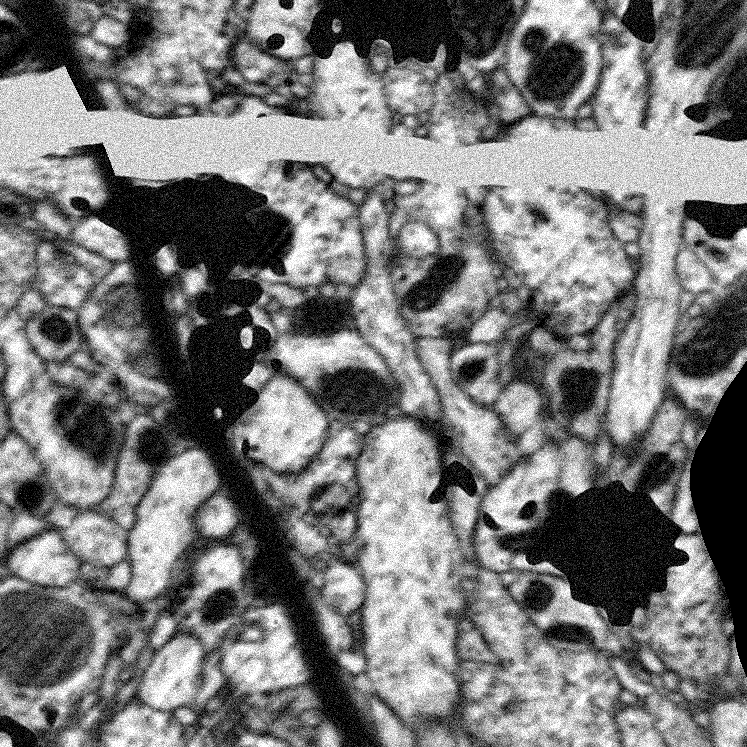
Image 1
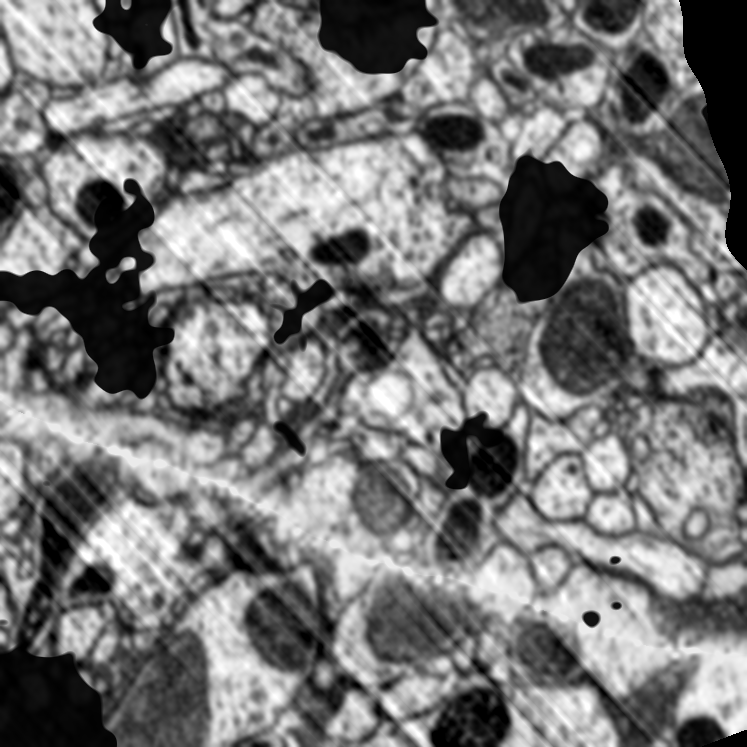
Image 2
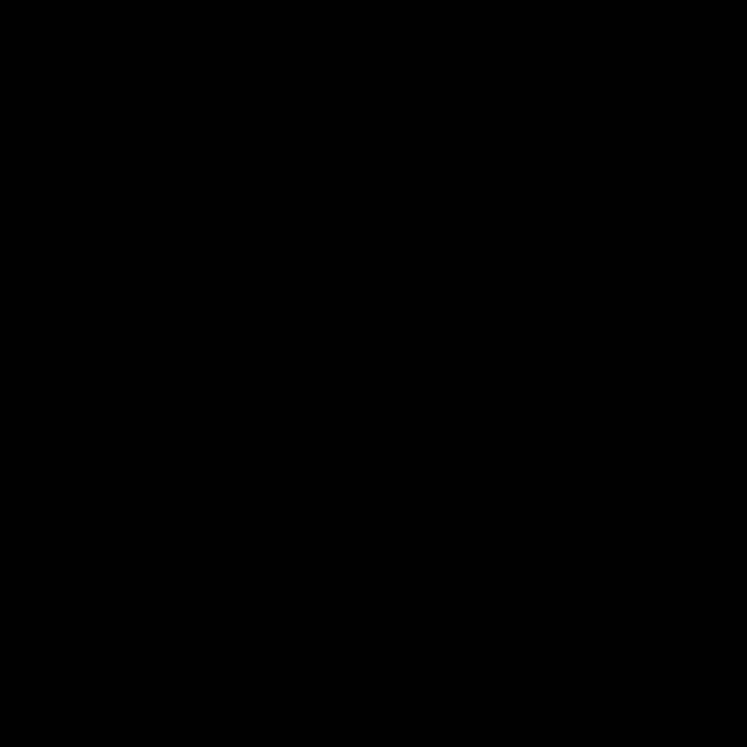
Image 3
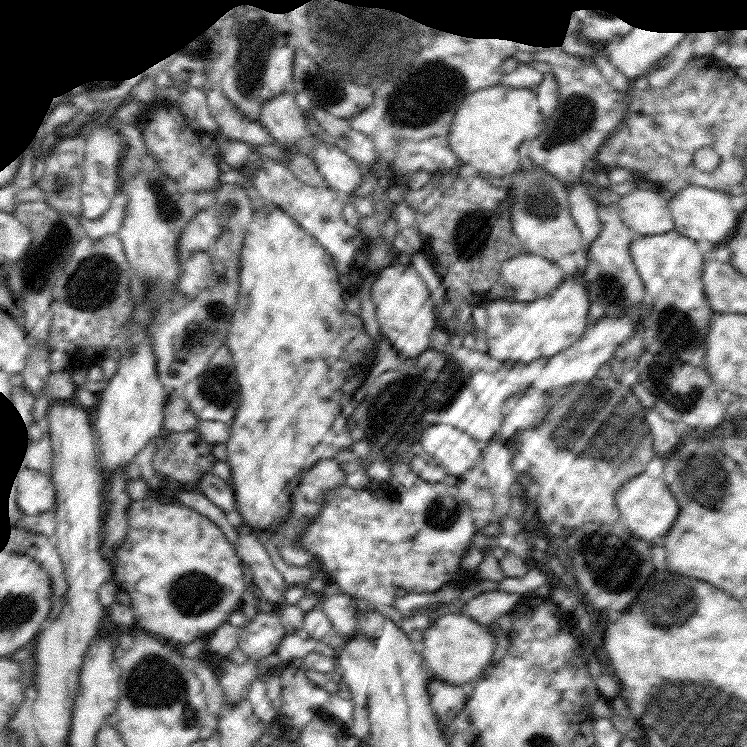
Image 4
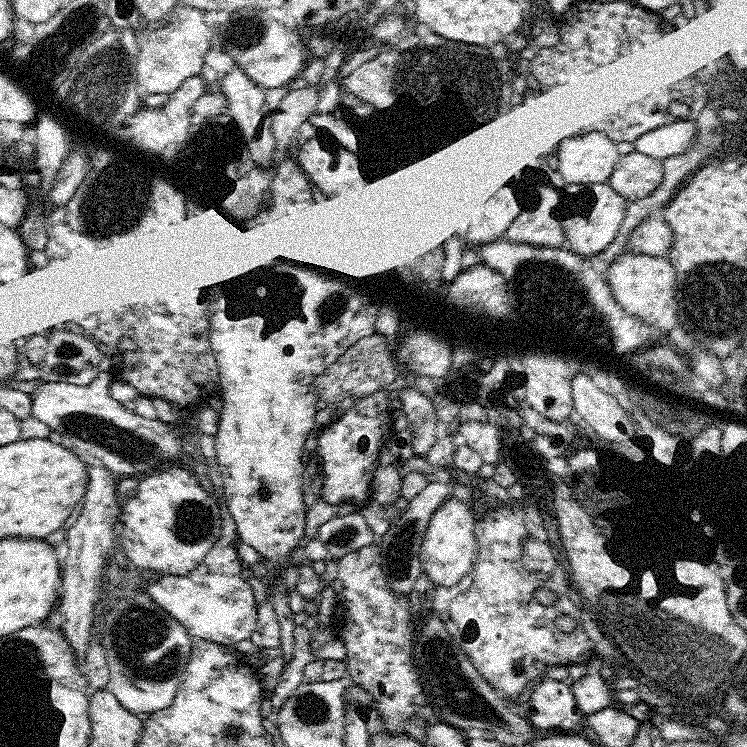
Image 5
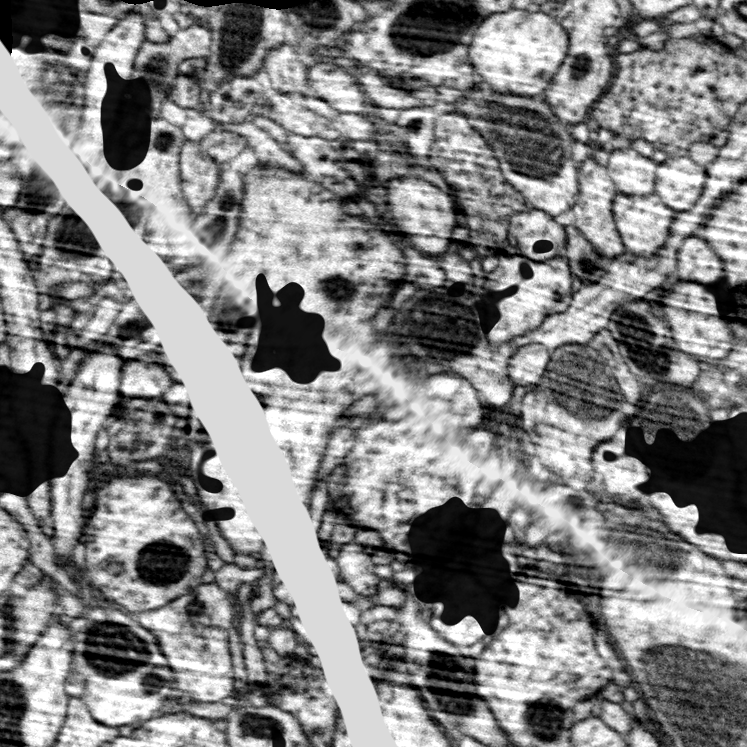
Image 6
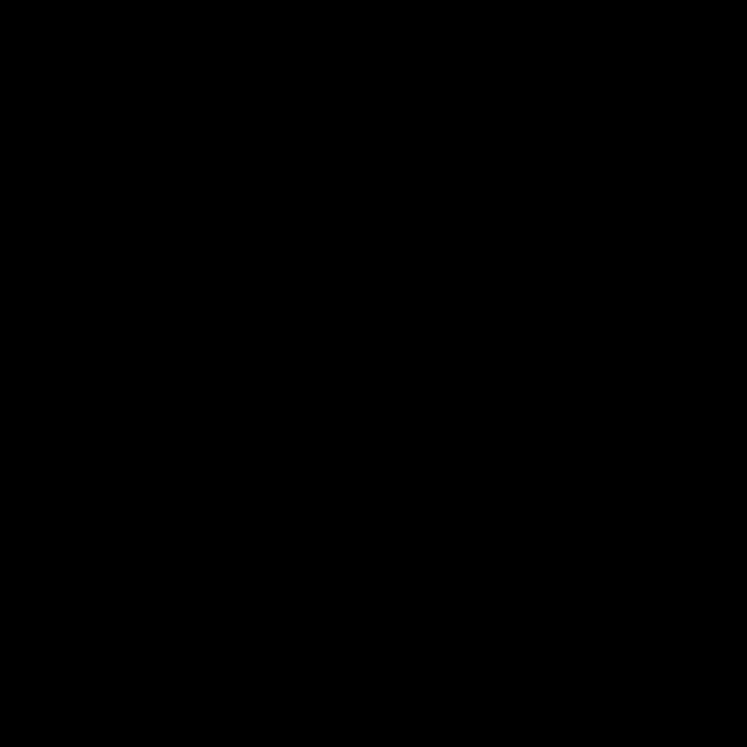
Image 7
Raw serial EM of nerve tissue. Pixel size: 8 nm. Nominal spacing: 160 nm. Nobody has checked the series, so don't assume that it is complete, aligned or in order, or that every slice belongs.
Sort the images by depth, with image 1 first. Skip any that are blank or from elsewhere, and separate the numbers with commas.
1, 4, 6, 2, 5

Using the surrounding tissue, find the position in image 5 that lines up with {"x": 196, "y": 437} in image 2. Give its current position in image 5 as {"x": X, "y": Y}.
{"x": 439, "y": 489}

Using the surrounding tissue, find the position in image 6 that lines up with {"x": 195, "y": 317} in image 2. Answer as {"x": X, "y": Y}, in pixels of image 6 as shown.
{"x": 358, "y": 490}

